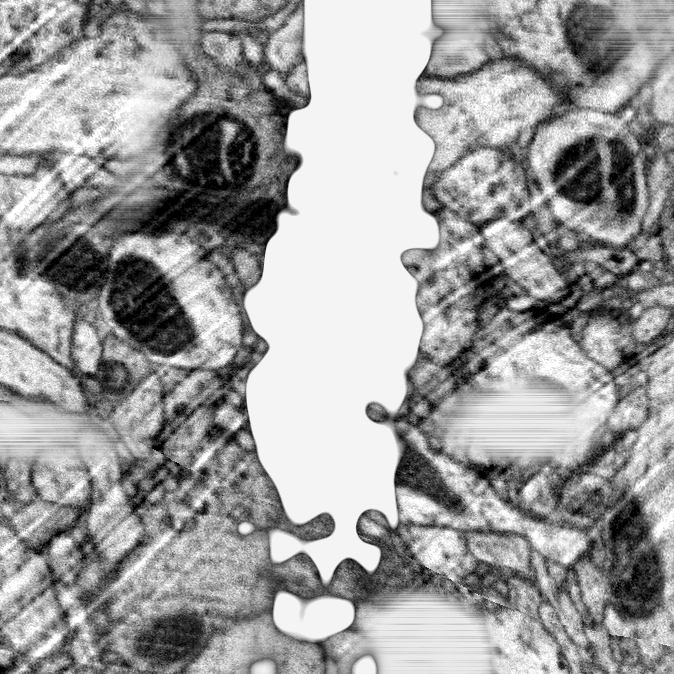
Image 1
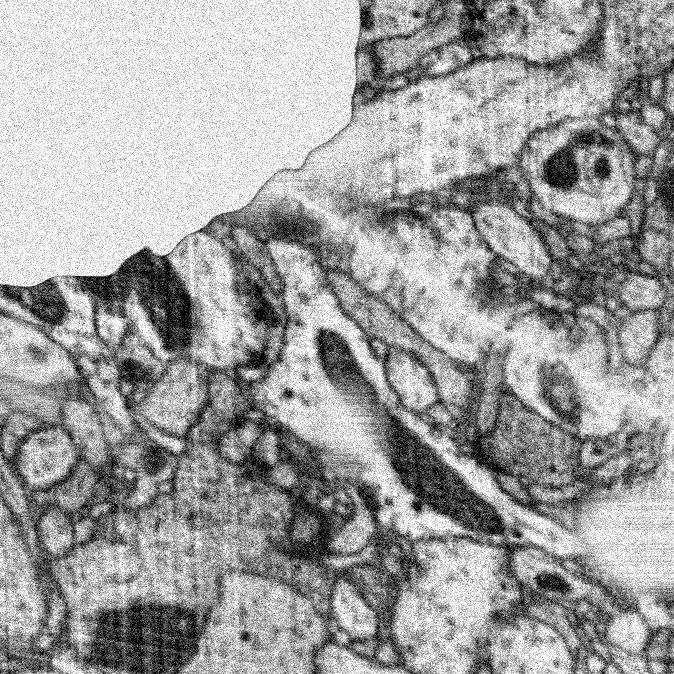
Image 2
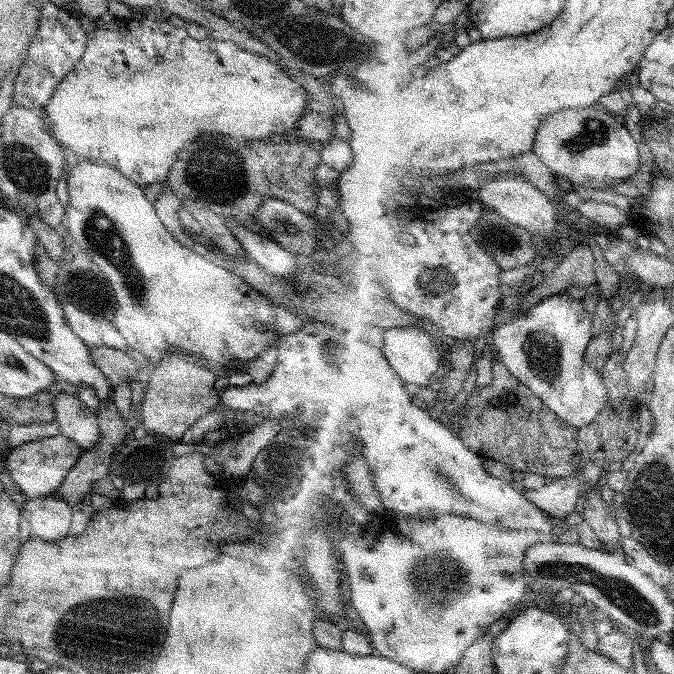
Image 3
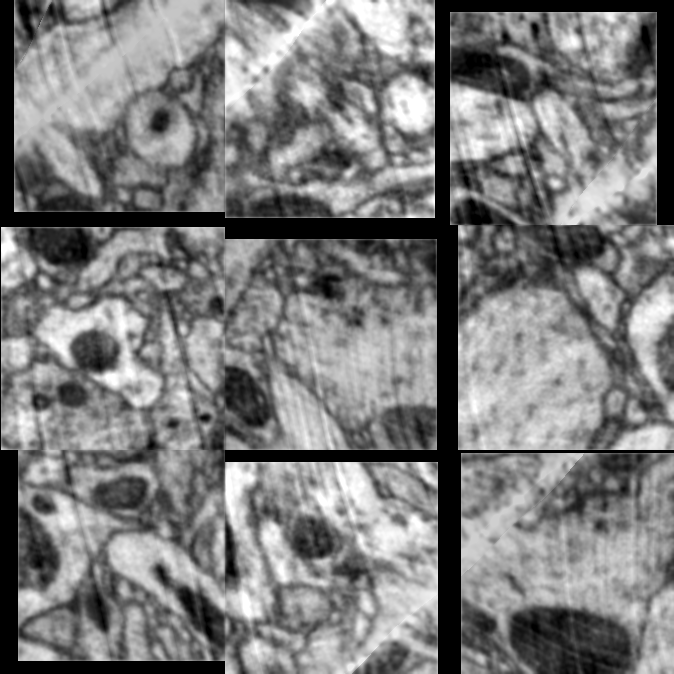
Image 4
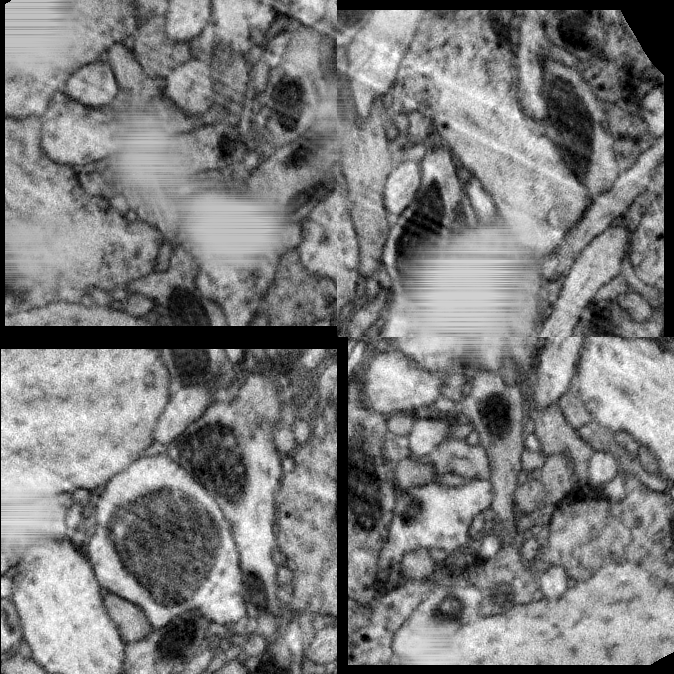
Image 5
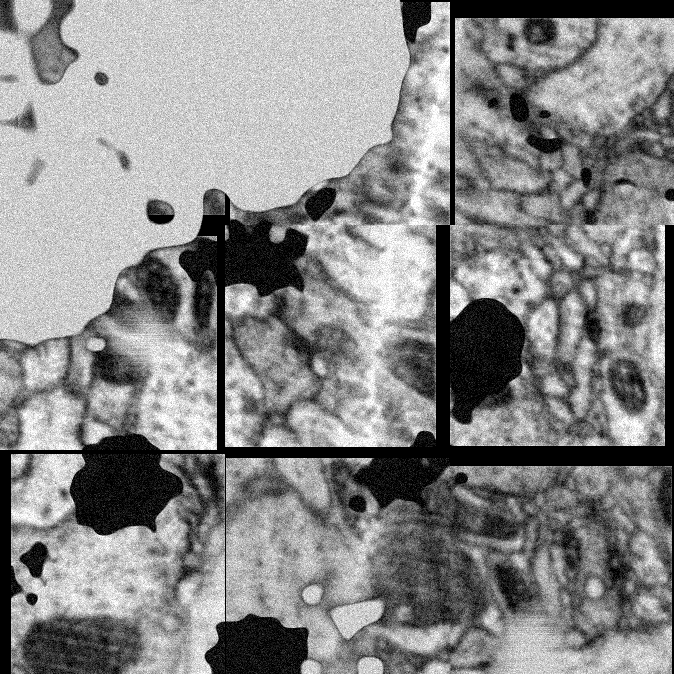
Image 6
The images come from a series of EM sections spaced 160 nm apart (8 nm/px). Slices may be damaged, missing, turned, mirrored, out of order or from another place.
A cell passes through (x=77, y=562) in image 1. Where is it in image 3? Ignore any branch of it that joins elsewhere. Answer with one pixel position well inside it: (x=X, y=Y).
(x=50, y=518)

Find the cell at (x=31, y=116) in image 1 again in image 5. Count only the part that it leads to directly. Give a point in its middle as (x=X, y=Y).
(x=466, y=78)

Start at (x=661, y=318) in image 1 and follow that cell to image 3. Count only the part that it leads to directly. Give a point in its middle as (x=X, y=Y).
(x=654, y=320)

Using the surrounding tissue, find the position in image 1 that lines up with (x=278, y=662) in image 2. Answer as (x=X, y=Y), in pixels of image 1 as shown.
(x=295, y=653)

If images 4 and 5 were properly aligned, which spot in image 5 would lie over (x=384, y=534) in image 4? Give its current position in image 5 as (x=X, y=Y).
(x=321, y=161)

